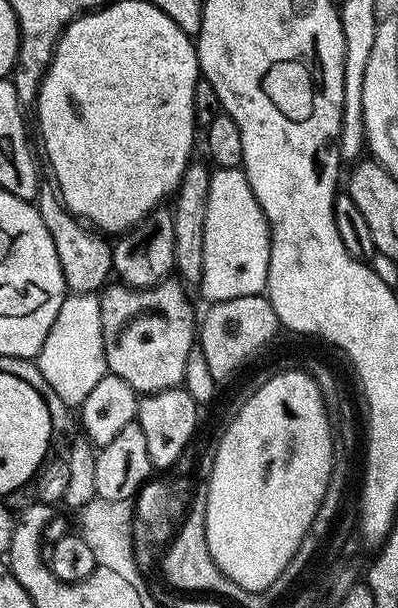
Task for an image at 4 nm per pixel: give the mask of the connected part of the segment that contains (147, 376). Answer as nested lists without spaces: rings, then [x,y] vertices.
[[[177,279],[160,281],[150,289],[133,289],[129,285],[113,283],[104,290],[103,297],[107,302],[107,315],[103,316],[105,364],[110,374],[129,383],[138,395],[176,389],[182,384],[187,355],[195,345],[193,305],[185,292],[186,286]]]

